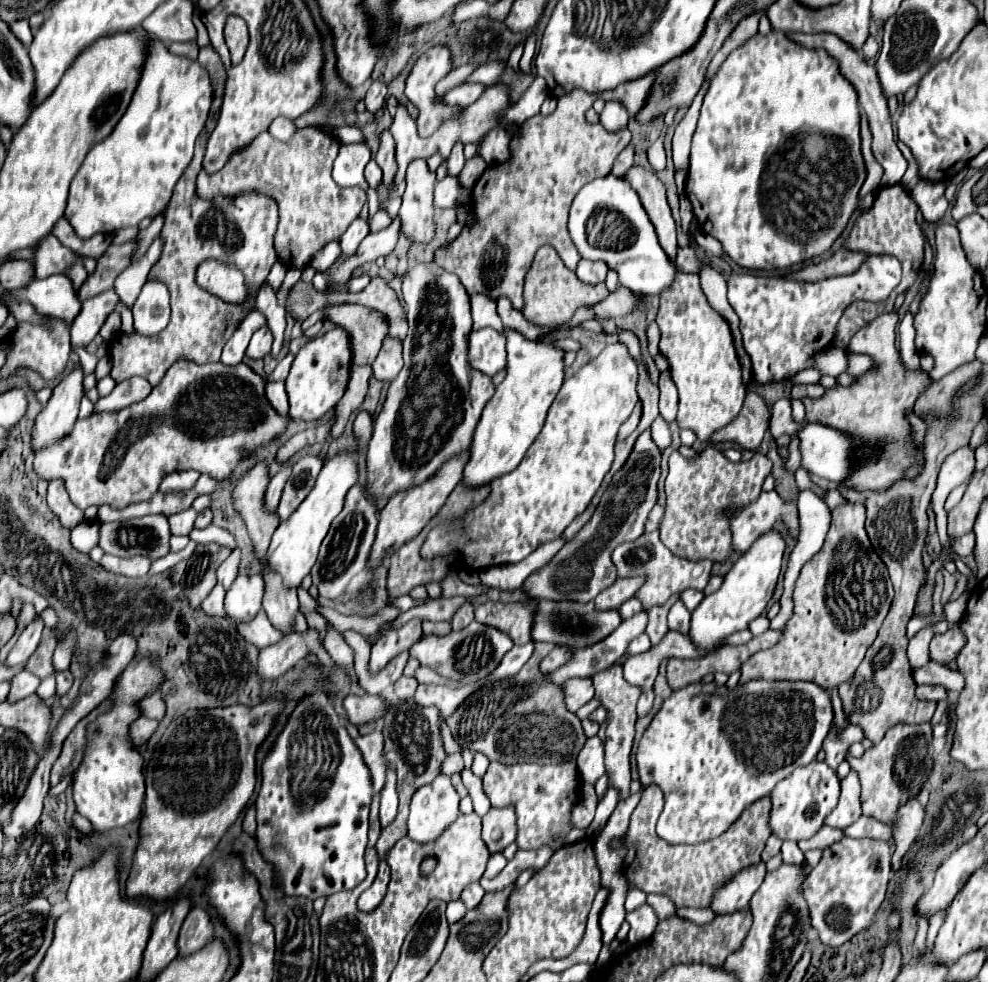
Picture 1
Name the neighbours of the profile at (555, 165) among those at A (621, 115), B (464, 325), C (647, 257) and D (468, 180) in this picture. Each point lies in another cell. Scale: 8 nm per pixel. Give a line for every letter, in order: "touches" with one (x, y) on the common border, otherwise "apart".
A: touches (609, 130)
B: touches (455, 275)
C: touches (569, 211)
D: touches (479, 176)

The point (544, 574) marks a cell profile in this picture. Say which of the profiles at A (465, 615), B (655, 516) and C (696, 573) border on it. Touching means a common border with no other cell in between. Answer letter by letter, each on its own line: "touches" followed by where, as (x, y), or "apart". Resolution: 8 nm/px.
A: apart
B: touches (647, 518)
C: touches (614, 563)

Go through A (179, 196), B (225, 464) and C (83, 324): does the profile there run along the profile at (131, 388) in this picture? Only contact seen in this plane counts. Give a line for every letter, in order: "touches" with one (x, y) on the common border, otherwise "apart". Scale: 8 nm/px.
A: touches (135, 376)
B: touches (125, 406)
C: apart

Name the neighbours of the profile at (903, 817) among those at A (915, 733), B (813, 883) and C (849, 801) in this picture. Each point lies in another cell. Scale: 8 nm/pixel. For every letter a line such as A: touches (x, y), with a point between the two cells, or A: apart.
A: touches (900, 807)
B: touches (891, 857)
C: apart

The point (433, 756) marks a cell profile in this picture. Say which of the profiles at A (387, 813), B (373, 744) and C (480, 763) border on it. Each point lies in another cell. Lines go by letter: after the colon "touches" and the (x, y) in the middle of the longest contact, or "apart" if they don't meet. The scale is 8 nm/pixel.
A: touches (397, 800)
B: touches (383, 747)
C: apart

